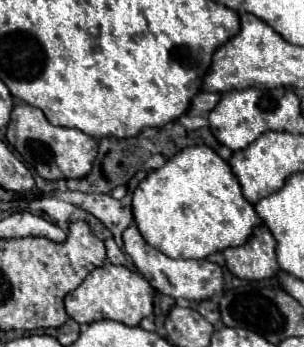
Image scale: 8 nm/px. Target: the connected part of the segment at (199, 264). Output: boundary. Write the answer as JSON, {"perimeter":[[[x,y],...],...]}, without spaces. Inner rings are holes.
{"perimeter":[[[131,224],[123,232],[123,242],[125,242],[125,252],[131,256],[133,264],[137,266],[137,270],[161,294],[167,294],[171,298],[185,298],[189,302],[201,302],[201,300],[207,300],[207,298],[211,298],[211,296],[215,296],[217,292],[223,290],[223,270],[221,270],[219,264],[213,264],[207,259],[185,260],[169,258],[161,250],[153,248],[151,244],[147,244],[135,224]]]}

